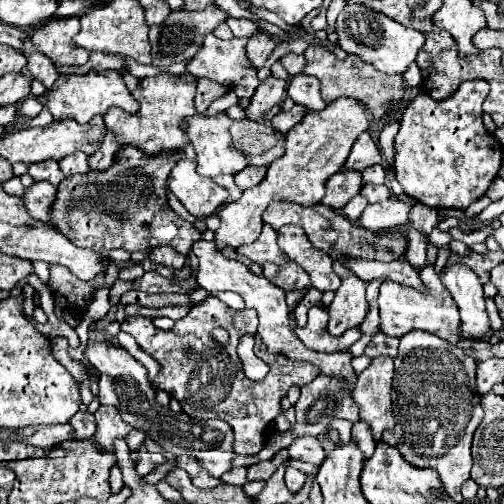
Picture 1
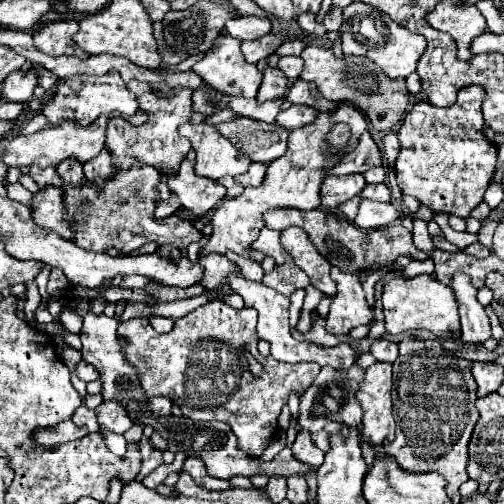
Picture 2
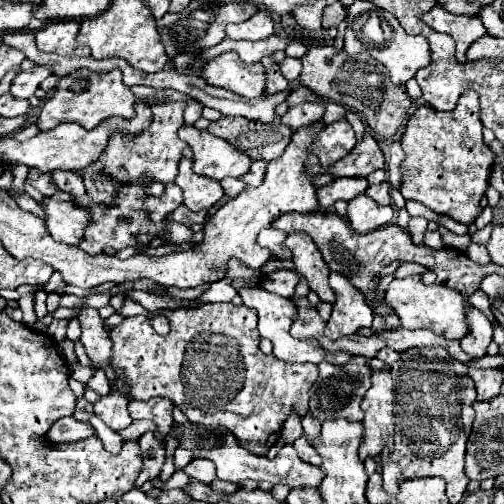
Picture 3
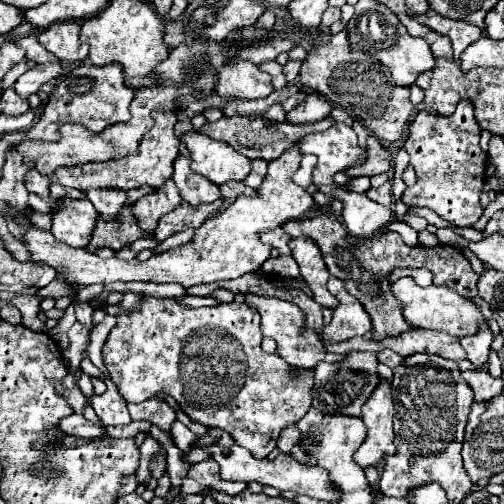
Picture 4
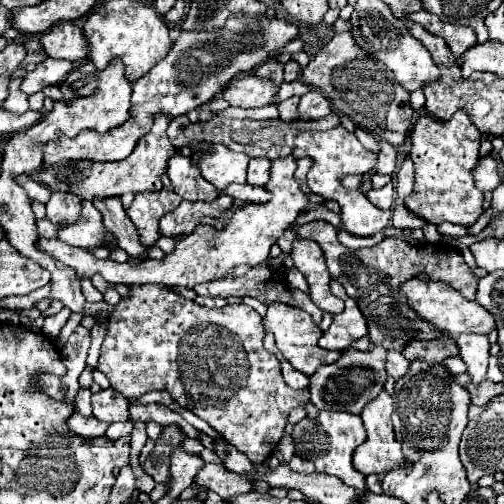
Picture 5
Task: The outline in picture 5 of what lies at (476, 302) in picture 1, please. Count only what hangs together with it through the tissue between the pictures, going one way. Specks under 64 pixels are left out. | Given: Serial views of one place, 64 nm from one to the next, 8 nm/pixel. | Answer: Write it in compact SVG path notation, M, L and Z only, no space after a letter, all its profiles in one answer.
M458 336L456 338L458 348L460 348L460 358L468 366L468 374L476 384L486 378L486 368L488 368L488 356L490 356L490 342L488 336Z

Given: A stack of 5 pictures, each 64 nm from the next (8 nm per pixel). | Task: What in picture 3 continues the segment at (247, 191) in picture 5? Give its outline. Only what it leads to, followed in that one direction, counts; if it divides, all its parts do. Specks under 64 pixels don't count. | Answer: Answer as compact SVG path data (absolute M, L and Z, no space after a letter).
M224 178L220 184L222 184L222 188L224 188L224 192L226 192L228 198L238 196L246 188L246 184L242 180L236 180L236 178Z

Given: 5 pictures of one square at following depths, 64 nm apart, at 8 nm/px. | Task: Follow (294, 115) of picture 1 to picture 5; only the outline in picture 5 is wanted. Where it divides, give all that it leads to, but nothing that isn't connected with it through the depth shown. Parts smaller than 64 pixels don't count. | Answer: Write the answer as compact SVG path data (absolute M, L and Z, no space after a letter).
M310 90L308 94L300 98L298 112L300 112L300 120L318 120L322 116L328 116L332 110L330 110L328 100L320 92Z

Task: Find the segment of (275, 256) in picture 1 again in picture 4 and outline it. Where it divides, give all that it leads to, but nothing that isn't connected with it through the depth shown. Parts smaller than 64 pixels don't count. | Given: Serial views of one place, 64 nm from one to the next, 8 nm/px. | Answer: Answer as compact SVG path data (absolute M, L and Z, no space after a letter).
M274 228L274 230L264 230L260 234L260 240L264 244L270 244L272 248L276 248L280 254L290 254L290 248L288 248L288 240L292 236L288 236L282 228Z

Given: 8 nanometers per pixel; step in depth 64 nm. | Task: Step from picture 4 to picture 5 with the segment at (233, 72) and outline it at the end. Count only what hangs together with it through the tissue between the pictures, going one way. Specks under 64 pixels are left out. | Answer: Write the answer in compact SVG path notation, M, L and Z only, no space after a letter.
M248 72L248 74L238 74L228 84L224 84L222 98L230 102L230 106L258 108L272 104L272 96L276 92L278 86L274 86L270 78L260 78L254 72Z

